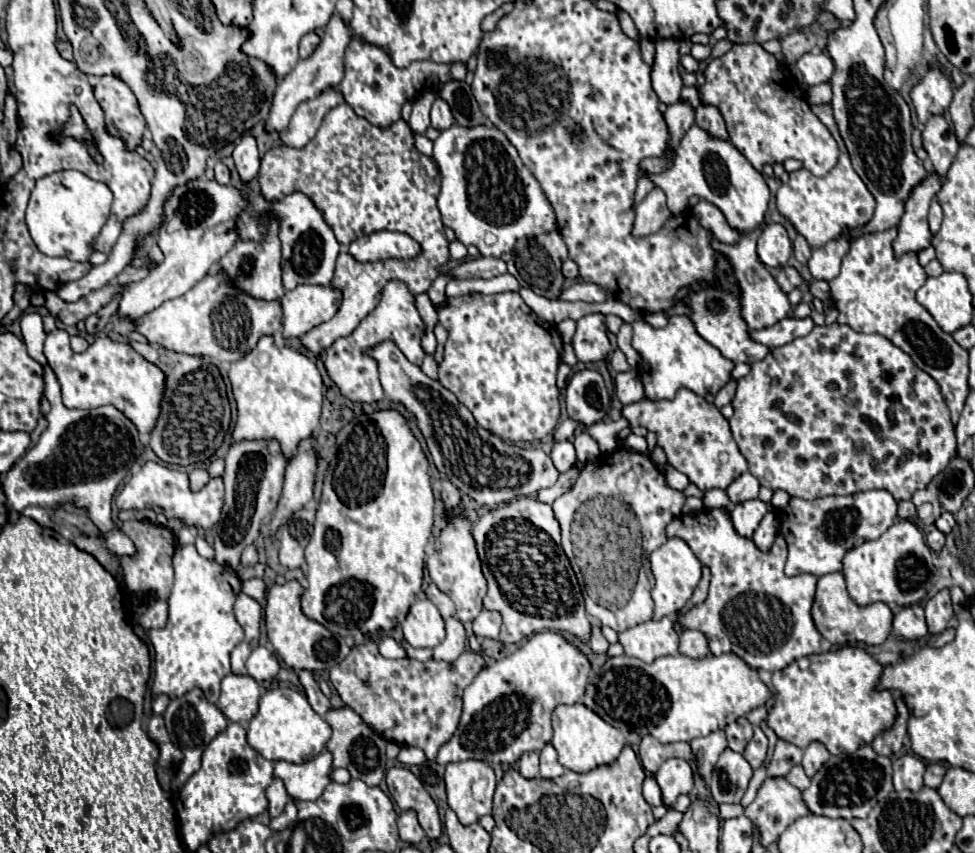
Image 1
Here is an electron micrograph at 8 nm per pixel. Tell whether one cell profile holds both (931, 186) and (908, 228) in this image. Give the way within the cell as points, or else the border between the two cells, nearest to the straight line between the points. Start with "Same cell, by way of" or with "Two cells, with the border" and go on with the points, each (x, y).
Same cell, by way of (919, 210)

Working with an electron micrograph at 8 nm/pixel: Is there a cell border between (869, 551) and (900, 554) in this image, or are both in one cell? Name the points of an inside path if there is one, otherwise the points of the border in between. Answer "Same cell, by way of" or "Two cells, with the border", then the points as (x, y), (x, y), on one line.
Same cell, by way of (884, 555)

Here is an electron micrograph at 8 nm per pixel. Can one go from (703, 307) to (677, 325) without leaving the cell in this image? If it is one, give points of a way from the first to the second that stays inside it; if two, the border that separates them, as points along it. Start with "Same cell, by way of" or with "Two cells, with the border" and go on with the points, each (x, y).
Two cells, with the border (690, 316), (693, 325), (696, 325), (697, 333), (706, 342), (715, 346), (722, 353), (722, 356), (729, 358), (729, 361), (734, 361), (735, 363)

